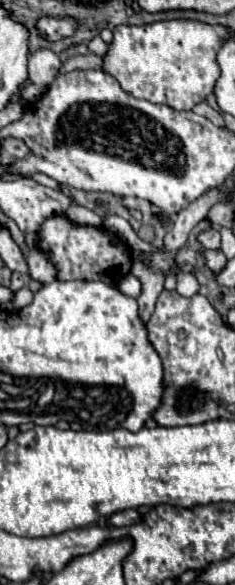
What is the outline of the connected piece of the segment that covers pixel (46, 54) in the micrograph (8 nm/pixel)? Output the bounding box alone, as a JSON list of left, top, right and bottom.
[23,48,61,102]

